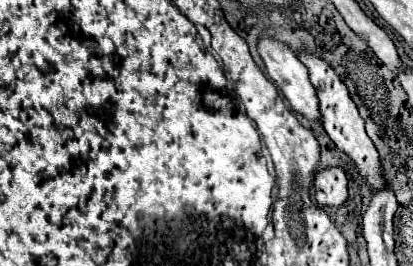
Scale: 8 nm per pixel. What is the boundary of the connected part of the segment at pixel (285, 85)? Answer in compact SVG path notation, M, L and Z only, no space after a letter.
M261 36L257 42L257 52L265 62L269 78L289 100L291 108L301 112L309 120L319 120L315 88L309 82L307 68L287 48L287 44L271 36Z

